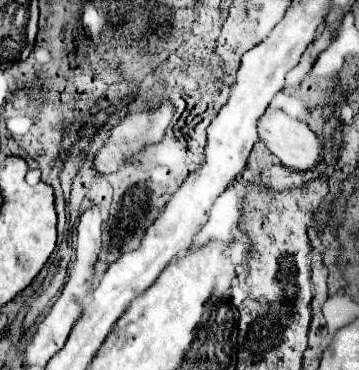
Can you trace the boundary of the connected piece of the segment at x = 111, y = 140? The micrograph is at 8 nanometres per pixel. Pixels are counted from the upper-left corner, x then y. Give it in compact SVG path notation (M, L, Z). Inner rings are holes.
M161 98L161 102L155 104L151 110L131 112L125 118L117 120L113 126L109 126L109 138L107 138L107 142L95 154L95 160L93 160L95 170L99 174L113 174L113 172L119 170L119 166L123 166L125 162L129 162L145 146L161 142L163 136L165 136L165 130L169 128L169 124L173 120L173 114L175 114L173 102L169 98Z

